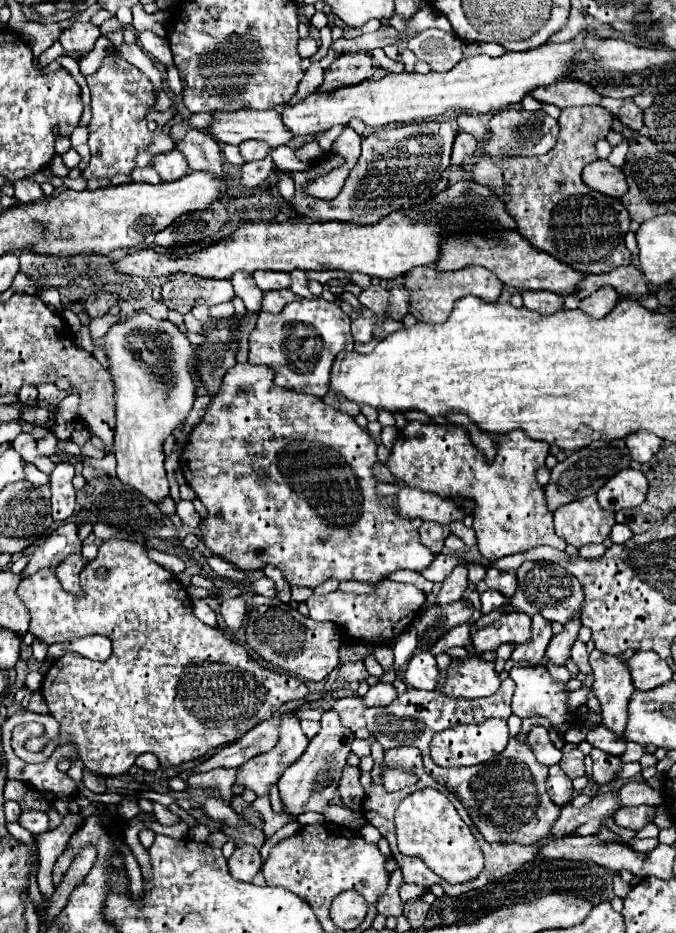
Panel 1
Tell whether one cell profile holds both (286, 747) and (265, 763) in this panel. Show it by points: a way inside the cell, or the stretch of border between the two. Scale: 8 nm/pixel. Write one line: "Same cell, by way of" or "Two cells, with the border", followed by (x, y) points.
Same cell, by way of (272, 754)

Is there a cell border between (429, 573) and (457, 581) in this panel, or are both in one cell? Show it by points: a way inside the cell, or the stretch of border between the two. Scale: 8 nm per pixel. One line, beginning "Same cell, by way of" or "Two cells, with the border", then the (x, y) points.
Two cells, with the border (443, 583), (445, 581), (445, 578), (447, 578), (447, 576), (451, 574), (455, 566), (458, 566), (459, 564), (469, 564)

